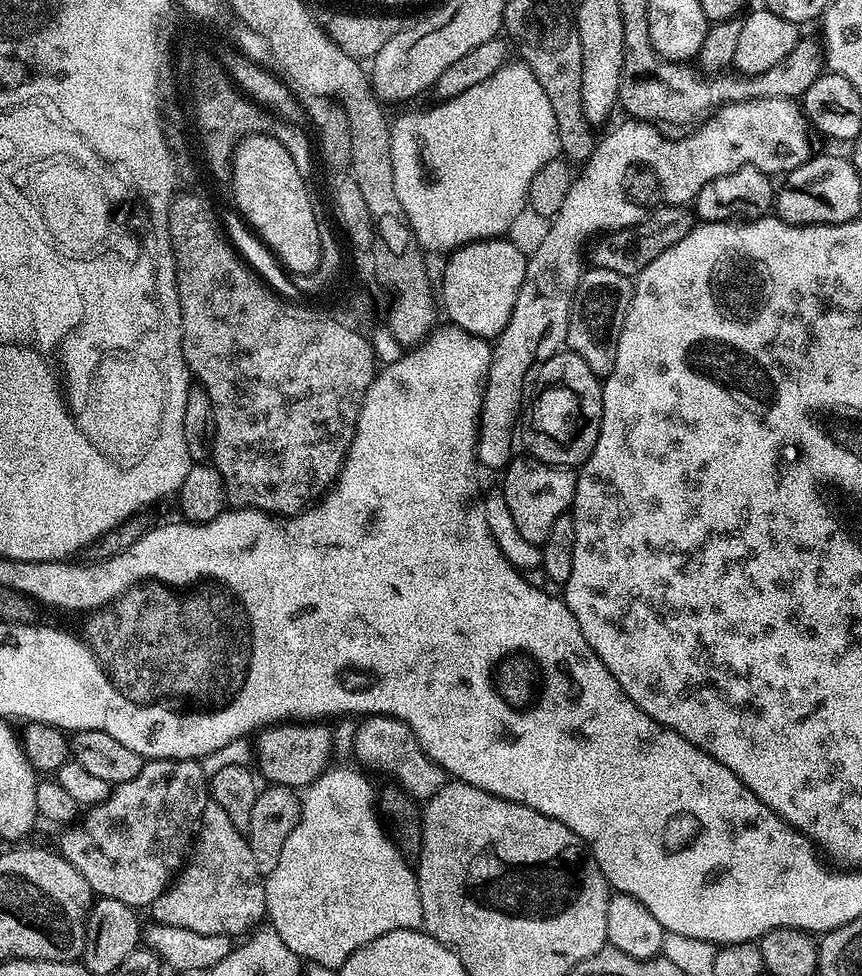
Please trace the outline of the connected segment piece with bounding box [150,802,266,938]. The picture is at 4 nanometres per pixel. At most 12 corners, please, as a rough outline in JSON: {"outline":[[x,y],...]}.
{"outline":[[204,807],[157,924],[231,938],[265,919],[248,837]]}

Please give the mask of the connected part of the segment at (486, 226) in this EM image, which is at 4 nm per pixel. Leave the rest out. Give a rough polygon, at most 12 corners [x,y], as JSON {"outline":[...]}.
{"outline":[[523,62],[393,119],[421,249],[500,238],[561,155]]}

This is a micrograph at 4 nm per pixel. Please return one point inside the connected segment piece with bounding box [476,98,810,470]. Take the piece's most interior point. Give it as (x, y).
(636, 169)

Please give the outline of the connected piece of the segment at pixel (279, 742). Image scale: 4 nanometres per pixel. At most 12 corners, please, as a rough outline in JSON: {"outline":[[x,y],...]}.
{"outline":[[285,722],[254,740],[268,784],[307,789],[329,767],[332,732]]}

